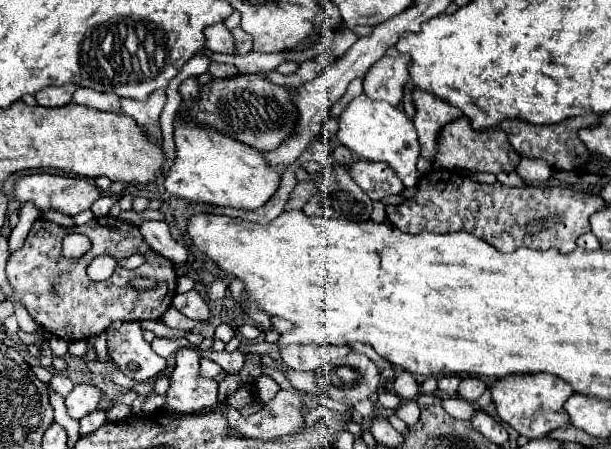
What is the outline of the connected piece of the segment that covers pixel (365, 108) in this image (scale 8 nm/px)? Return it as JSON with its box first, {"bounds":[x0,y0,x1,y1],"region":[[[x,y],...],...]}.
{"bounds":[339,95,421,187],"region":[[[365,95],[355,97],[341,113],[339,141],[365,161],[387,163],[399,175],[405,187],[417,187],[417,179],[421,177],[417,171],[419,137],[413,121],[401,109],[385,101],[371,101]]]}

